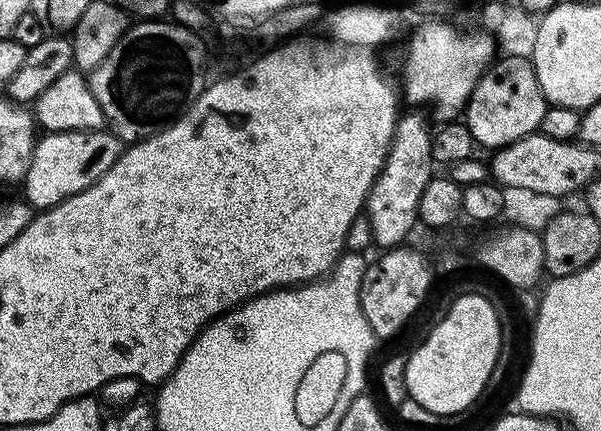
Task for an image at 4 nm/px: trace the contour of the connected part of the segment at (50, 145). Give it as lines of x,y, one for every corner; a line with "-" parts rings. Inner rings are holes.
107,129
98,131
53,131
41,134
36,140
30,163
22,180
25,195
23,195
23,198
28,206
33,209
56,207
62,201
90,189
90,185
99,181
108,172
110,165
114,165
114,161
118,161
121,150
120,140

